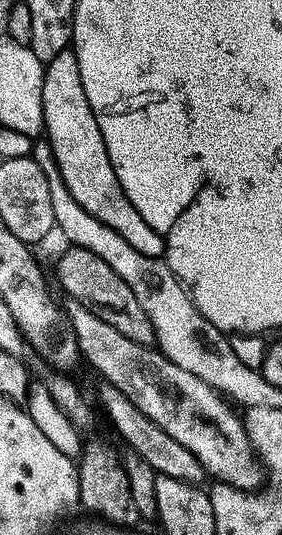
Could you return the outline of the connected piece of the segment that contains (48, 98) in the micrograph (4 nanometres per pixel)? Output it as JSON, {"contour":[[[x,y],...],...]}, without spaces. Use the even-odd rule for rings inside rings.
{"contour":[[[70,48],[64,50],[55,60],[48,63],[45,71],[45,83],[43,84],[43,112],[45,113],[45,134],[51,148],[55,148],[55,160],[71,196],[95,220],[107,224],[115,232],[119,232],[143,256],[148,258],[165,258],[165,242],[139,216],[139,212],[133,214],[135,204],[129,199],[125,202],[127,192],[121,194],[93,194],[93,117],[91,112],[91,100],[87,100],[87,92],[83,88],[83,80],[79,76],[79,60],[77,54]]]}

